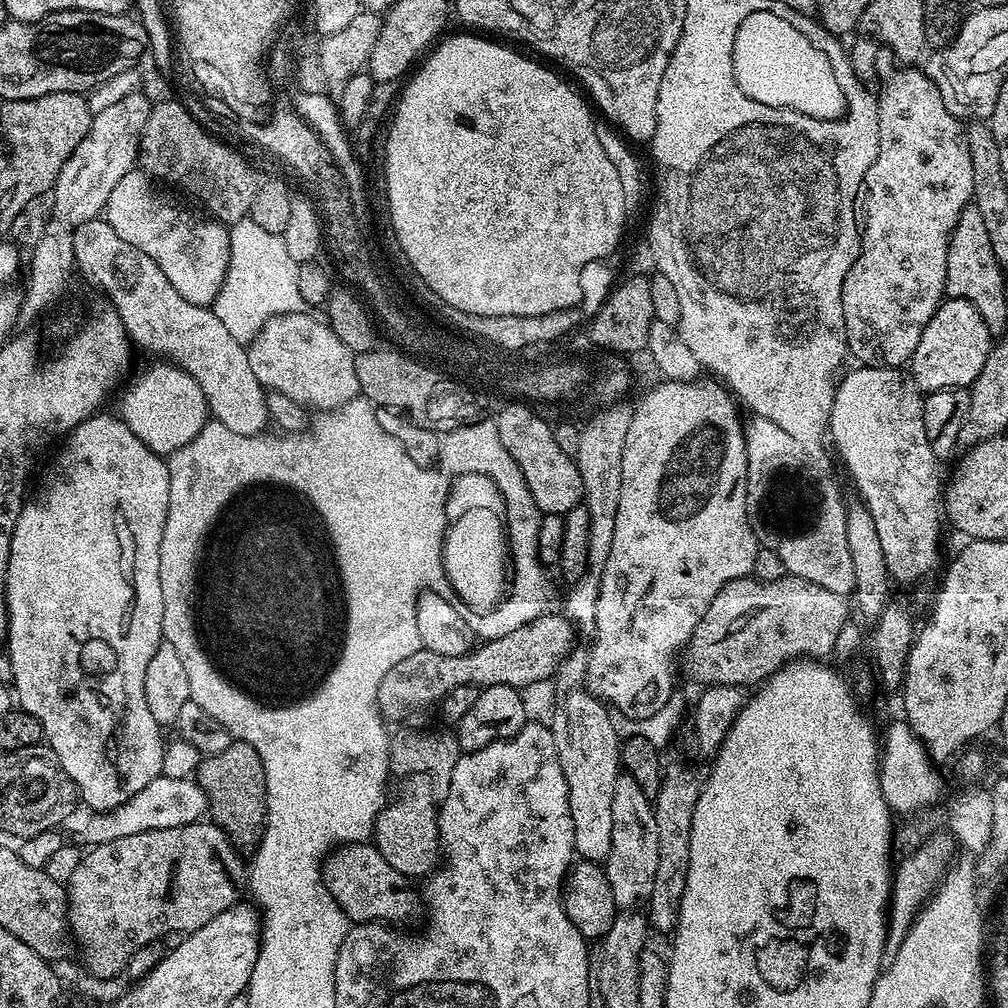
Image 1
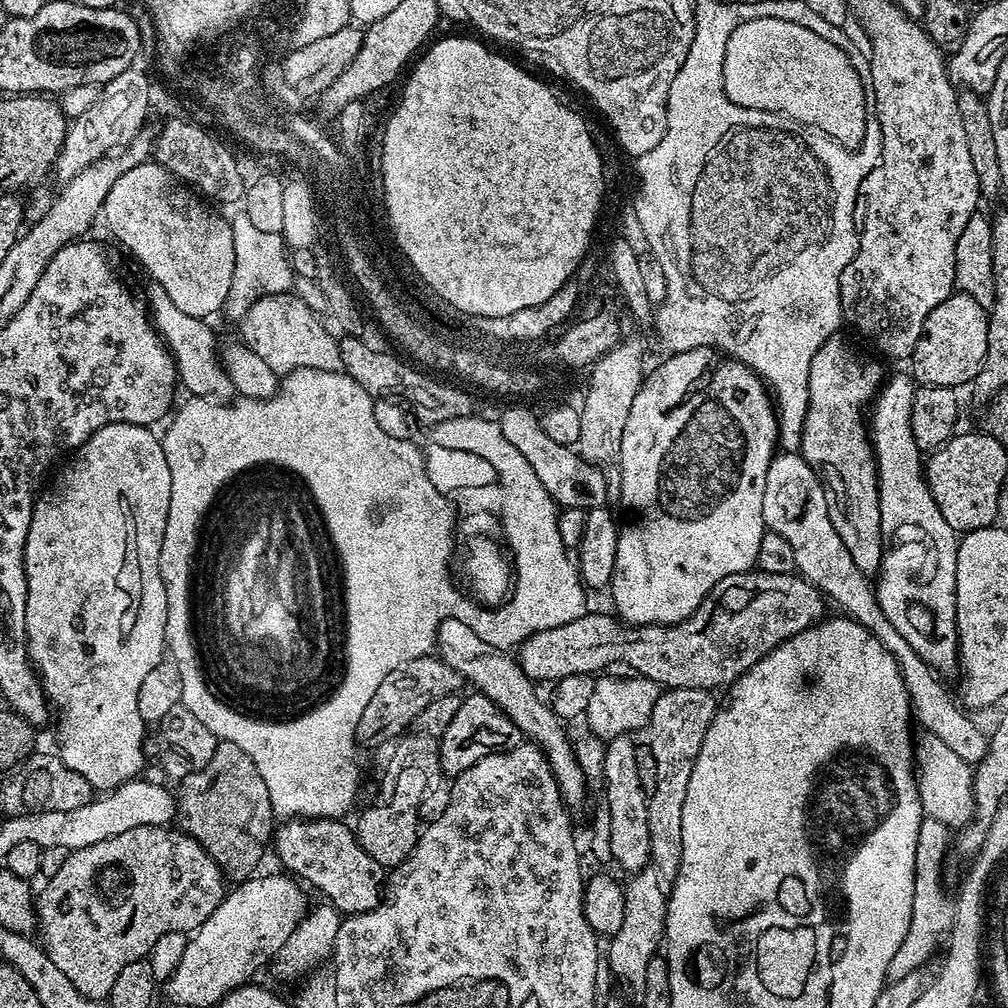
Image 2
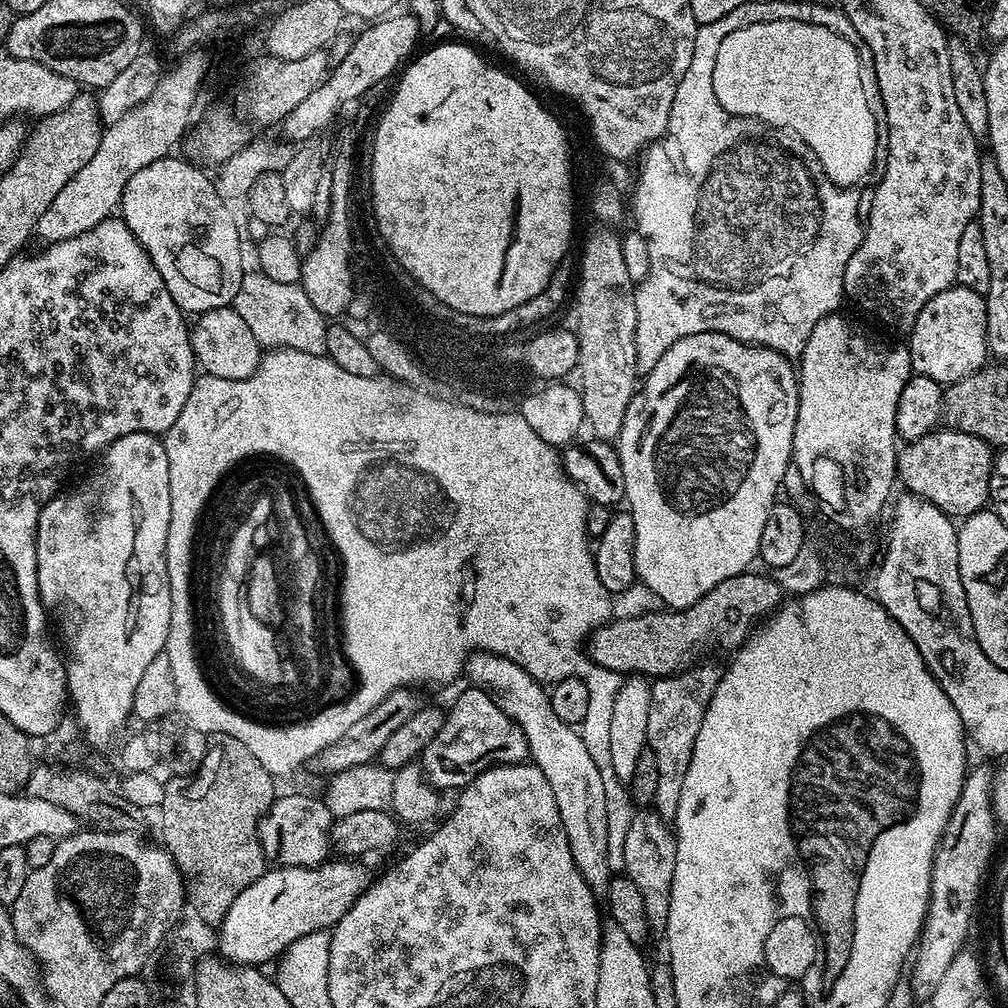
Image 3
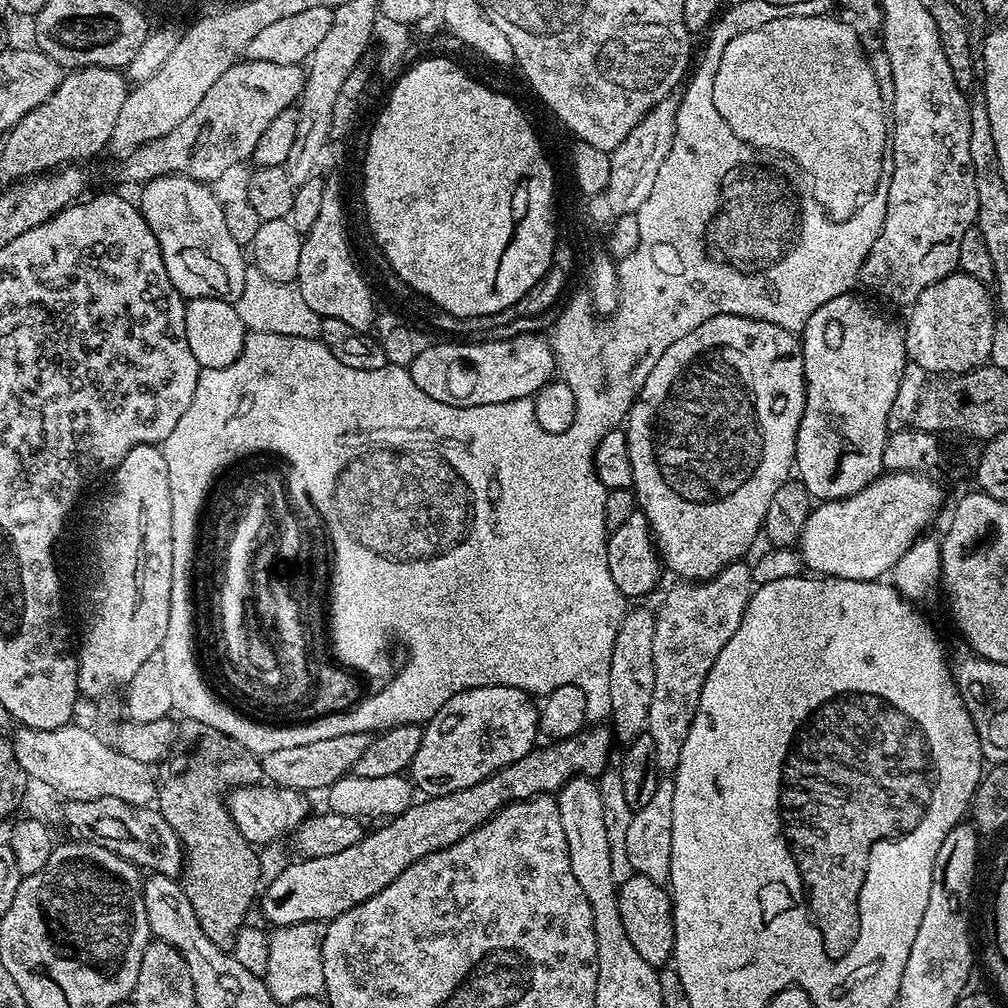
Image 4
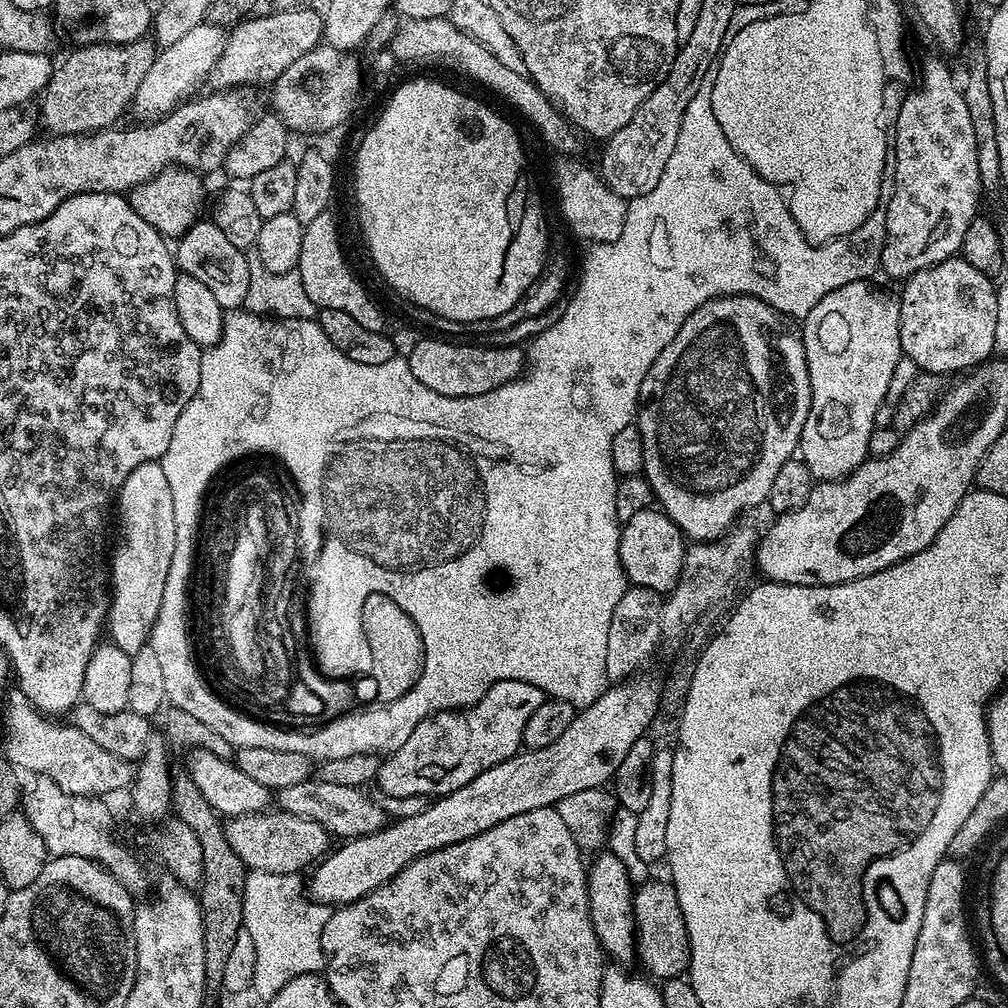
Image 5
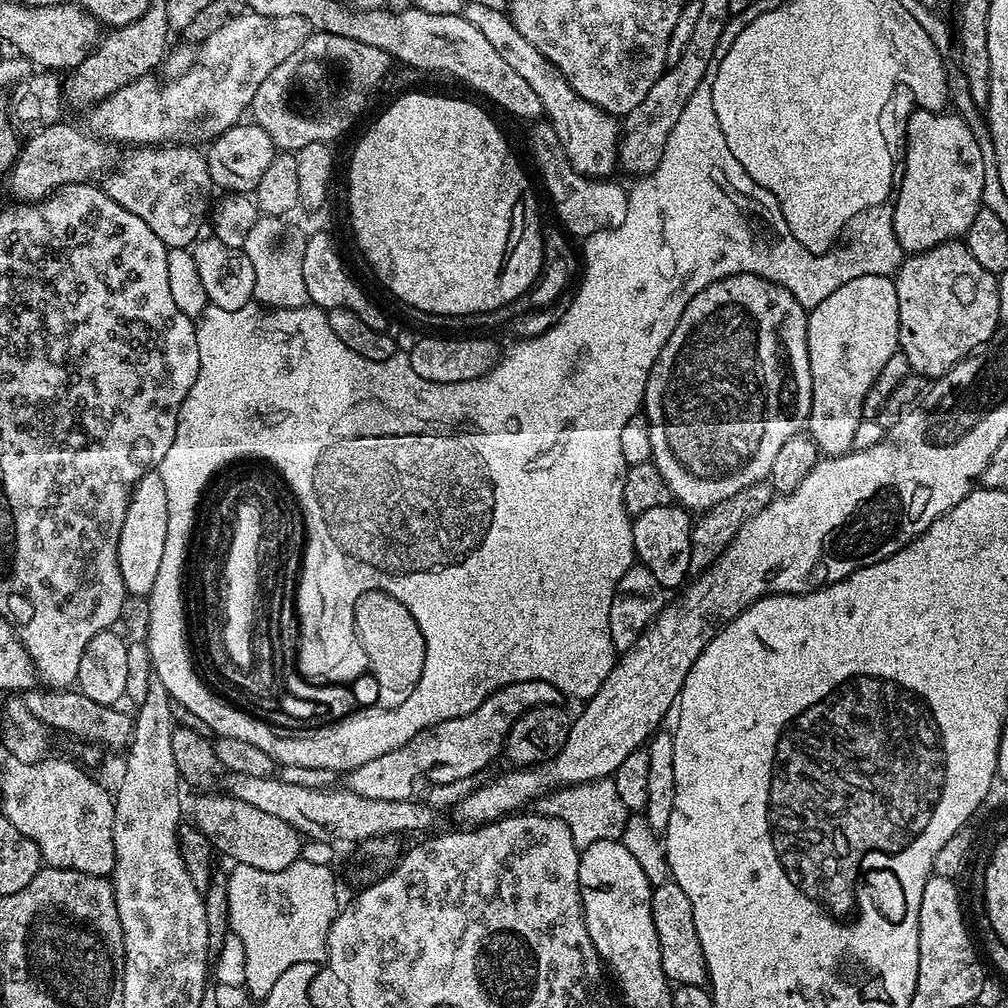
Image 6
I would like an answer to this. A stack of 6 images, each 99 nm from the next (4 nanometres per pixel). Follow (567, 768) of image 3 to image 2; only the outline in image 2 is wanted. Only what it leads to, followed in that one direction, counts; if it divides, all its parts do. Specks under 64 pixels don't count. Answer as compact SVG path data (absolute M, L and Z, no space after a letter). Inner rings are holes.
M445 618L440 621L436 629L436 646L435 651L438 653L441 660L446 662L446 666L450 666L456 673L459 674L461 681L473 684L475 691L479 695L490 698L508 717L512 719L512 724L518 726L521 737L527 738L531 743L535 744L537 748L544 751L544 757L548 759L550 770L554 774L554 778L558 782L558 790L562 794L564 804L570 810L580 808L588 800L588 787L590 781L585 776L582 766L576 757L576 749L574 747L573 737L568 737L565 721L561 720L559 716L554 714L551 703L547 699L544 700L536 693L537 685L531 678L528 677L521 669L519 663L515 659L512 660L507 651L502 648L495 648L491 640L486 638L478 638L475 627L471 623L458 620L455 618Z

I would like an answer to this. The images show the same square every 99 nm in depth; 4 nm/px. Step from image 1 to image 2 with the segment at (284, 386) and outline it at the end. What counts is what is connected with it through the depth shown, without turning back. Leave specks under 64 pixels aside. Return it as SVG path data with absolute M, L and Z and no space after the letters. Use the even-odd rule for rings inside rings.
M291 291L258 297L242 319L242 325L248 331L247 343L277 374L287 374L299 368L330 370L333 374L341 371L340 345L323 322L306 306L302 297Z

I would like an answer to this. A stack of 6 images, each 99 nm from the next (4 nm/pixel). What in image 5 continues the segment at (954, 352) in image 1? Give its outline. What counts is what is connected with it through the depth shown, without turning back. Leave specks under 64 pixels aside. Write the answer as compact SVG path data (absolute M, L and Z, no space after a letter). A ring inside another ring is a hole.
M962 258L943 260L903 281L904 293L898 296L900 304L900 336L903 355L916 364L917 369L926 372L963 373L984 363L995 349L995 326L998 321L997 285L993 277L974 270L970 262Z

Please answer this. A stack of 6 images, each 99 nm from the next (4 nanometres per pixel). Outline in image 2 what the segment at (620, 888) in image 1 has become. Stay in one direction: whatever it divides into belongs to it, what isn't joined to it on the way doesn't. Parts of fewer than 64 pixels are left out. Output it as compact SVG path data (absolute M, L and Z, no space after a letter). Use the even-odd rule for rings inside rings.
M631 735L615 736L607 741L604 749L604 784L603 803L610 810L610 850L612 860L620 868L625 868L628 874L635 874L649 867L652 858L652 847L650 846L650 818L648 817L648 791L642 786L642 778L638 775L638 747Z

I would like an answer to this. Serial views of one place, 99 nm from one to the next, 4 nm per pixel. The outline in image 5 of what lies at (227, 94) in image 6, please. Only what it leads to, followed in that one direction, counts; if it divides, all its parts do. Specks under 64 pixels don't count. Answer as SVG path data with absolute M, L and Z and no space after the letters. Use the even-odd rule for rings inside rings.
M297 6L272 10L269 16L255 15L240 21L227 33L224 49L212 67L210 84L216 90L240 90L243 84L271 85L302 54L320 47L324 40L324 17L312 8Z

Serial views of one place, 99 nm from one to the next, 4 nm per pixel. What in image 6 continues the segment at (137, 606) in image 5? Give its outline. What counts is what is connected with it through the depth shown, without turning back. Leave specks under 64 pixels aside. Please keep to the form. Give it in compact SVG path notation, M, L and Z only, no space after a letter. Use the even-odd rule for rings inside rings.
M162 478L139 480L132 490L132 501L120 535L120 573L129 597L151 592L158 578L158 565L166 550L166 482Z

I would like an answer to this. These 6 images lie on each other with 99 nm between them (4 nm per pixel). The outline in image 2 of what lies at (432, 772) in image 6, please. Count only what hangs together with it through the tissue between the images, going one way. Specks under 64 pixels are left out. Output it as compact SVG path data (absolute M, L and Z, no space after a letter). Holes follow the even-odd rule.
M479 694L464 696L458 706L458 714L450 721L450 726L438 737L440 743L440 771L444 774L455 774L474 766L482 758L486 758L492 752L507 752L509 748L516 748L522 742L522 737L518 726L512 724L512 719L508 717L490 698Z

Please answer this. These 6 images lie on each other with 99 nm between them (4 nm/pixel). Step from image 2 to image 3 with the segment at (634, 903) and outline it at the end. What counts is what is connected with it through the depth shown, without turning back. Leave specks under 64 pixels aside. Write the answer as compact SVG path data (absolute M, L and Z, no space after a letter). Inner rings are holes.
M640 810L633 815L630 830L626 830L623 875L628 877L642 894L646 906L648 927L653 933L663 933L670 918L670 890L674 882L676 837L669 821L663 820L655 810Z

